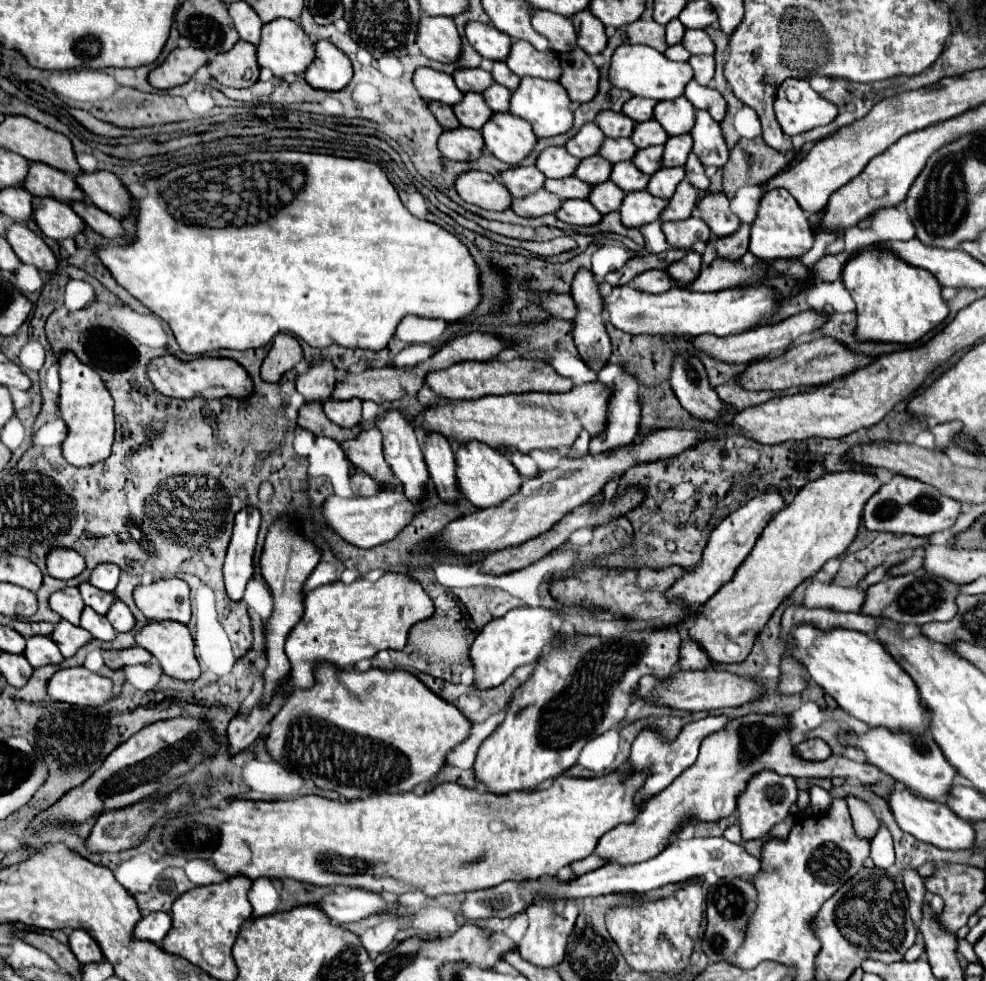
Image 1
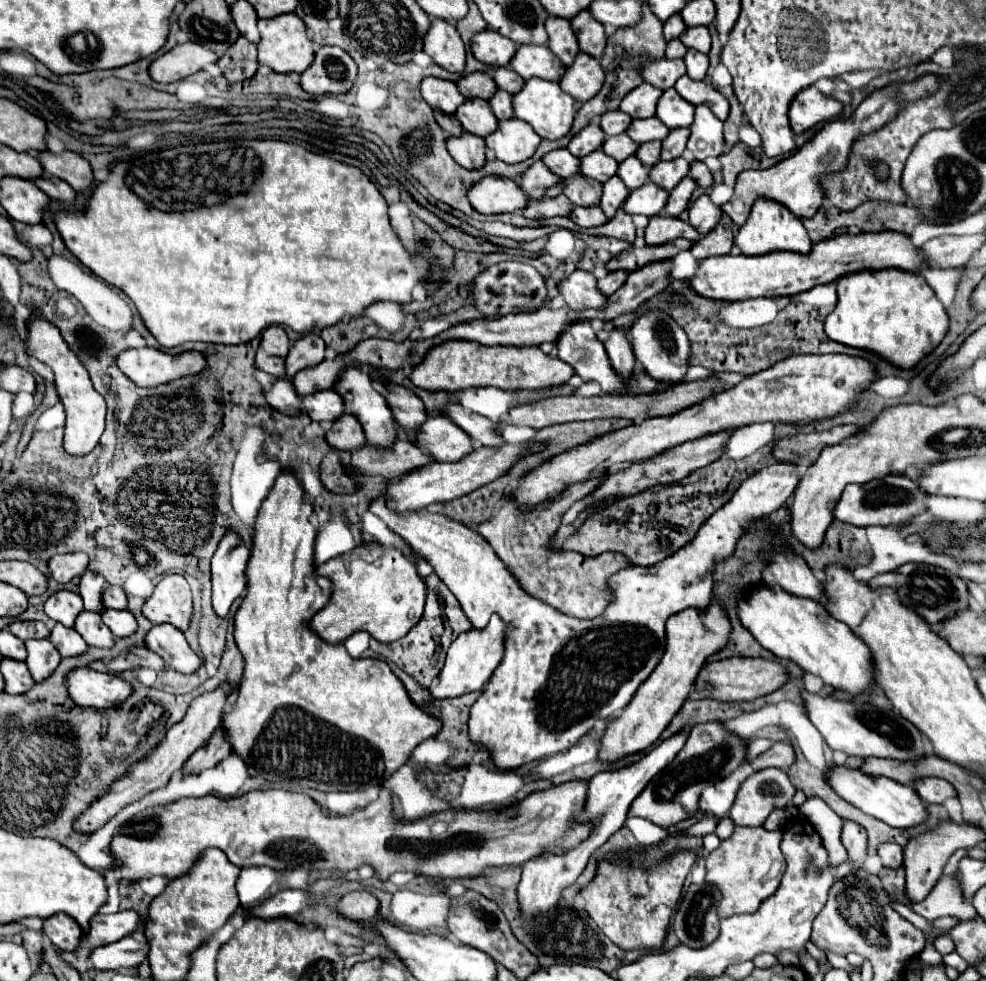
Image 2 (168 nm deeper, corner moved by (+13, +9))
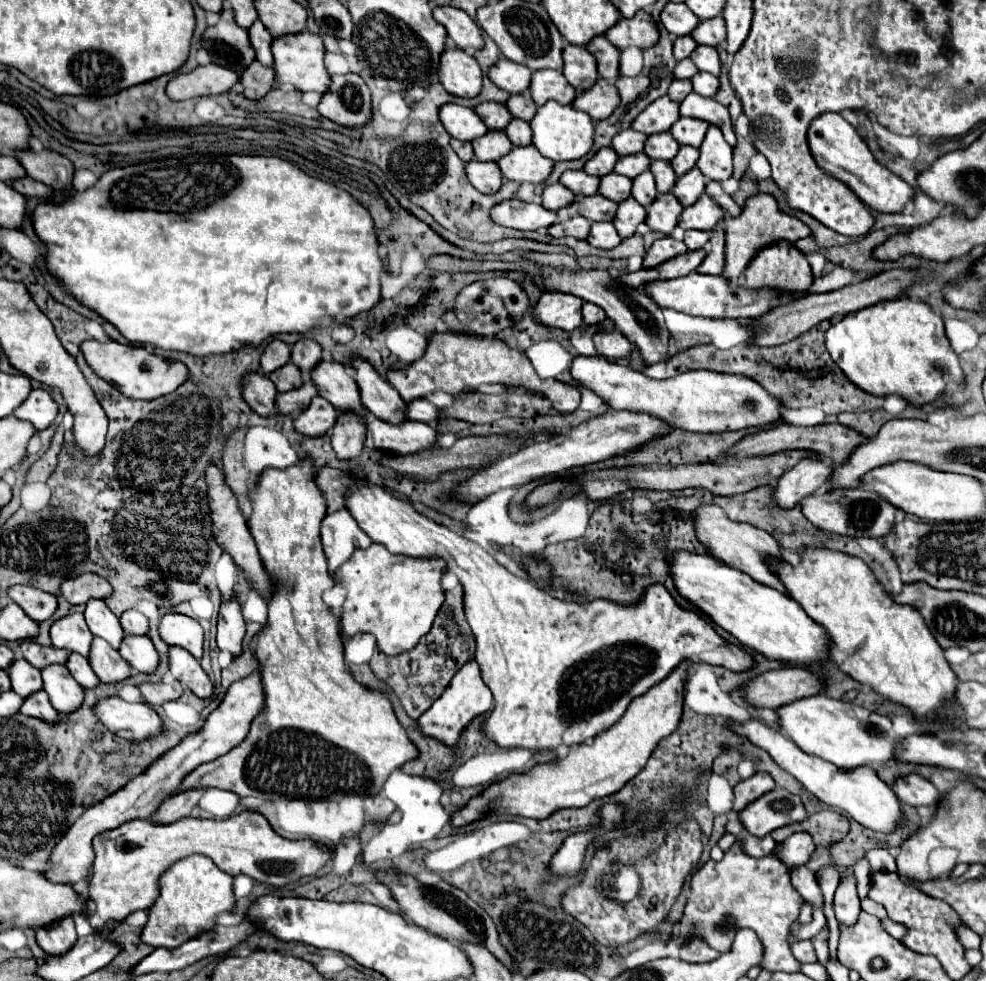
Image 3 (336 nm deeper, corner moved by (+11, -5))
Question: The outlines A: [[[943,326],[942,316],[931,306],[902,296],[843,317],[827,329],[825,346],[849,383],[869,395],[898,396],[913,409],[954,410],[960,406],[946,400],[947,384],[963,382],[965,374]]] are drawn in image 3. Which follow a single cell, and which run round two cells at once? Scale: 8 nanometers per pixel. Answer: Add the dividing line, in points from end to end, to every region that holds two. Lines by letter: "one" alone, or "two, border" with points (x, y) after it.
A: one

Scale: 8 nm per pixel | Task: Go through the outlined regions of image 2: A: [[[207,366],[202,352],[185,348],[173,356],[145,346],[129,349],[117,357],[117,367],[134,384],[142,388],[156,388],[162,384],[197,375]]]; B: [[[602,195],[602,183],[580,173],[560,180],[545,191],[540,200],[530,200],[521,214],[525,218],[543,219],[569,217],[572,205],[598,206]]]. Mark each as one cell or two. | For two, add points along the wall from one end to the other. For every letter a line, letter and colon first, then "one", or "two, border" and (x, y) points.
A: one
B: two, border (545, 195), (555, 196), (563, 194), (572, 204)

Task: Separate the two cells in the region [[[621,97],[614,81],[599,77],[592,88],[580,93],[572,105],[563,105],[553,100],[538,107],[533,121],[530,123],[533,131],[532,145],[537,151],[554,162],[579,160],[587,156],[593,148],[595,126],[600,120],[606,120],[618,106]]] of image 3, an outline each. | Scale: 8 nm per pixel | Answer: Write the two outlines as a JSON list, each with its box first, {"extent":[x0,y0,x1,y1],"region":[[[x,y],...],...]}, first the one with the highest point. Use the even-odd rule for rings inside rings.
[{"extent":[572,77,620,123],"region":[[[599,77],[592,88],[577,95],[572,105],[576,110],[589,114],[594,123],[597,123],[609,118],[620,106],[620,102],[620,92],[616,89],[614,81]]]},{"extent":[530,100,596,162],"region":[[[551,100],[538,107],[537,113],[530,123],[533,131],[532,145],[545,158],[554,162],[579,160],[583,156],[587,156],[593,148],[595,126],[596,123],[586,112],[576,110],[573,105],[563,105]]]}]

